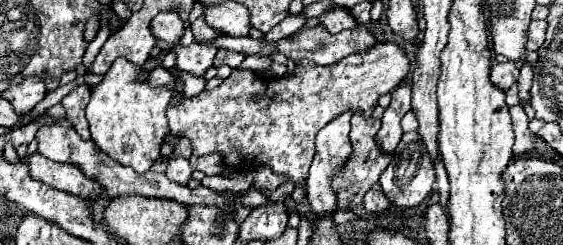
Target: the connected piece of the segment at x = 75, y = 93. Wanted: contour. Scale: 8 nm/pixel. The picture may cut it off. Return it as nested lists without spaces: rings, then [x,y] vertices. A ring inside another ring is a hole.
[[[82,84],[82,86],[74,88],[68,96],[62,98],[62,106],[66,108],[66,118],[72,122],[74,130],[84,140],[90,140],[88,122],[86,122],[86,116],[84,116],[84,108],[86,108],[86,104],[90,100],[90,92],[92,92],[92,88],[88,84]]]

